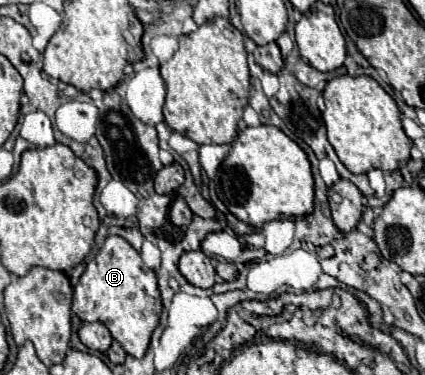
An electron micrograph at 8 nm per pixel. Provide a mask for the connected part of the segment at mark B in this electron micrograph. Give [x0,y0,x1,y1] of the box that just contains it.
[72,235,162,359]

